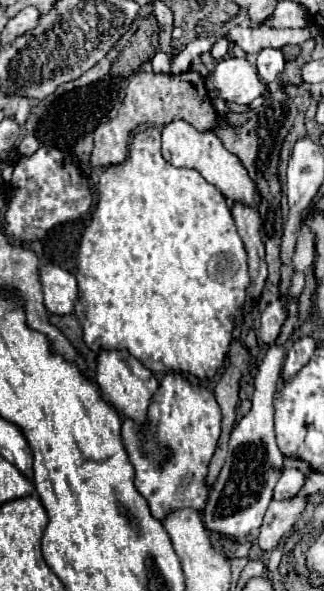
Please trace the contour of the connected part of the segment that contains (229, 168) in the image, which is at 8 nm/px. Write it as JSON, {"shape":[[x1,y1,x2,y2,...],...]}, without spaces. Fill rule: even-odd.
{"shape":[[184,119,170,121,162,129,162,157,176,167,190,167,190,169,200,171,200,175,208,183,216,185,226,199,240,201,246,205,258,203,258,191,254,191,254,181,246,175,246,169,242,167,240,159,232,155,230,151,226,151,222,141,212,131,200,133]]}

